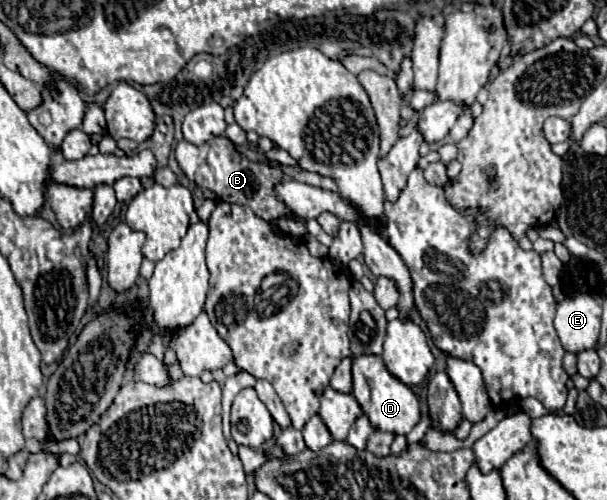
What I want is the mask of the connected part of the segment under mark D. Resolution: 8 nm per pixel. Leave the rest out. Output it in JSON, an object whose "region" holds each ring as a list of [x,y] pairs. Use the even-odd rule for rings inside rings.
{"region":[[[358,356],[358,360],[354,360],[352,364],[352,378],[354,378],[352,394],[376,430],[406,436],[420,422],[420,406],[416,394],[412,392],[410,386],[402,384],[386,370],[380,356]]]}

